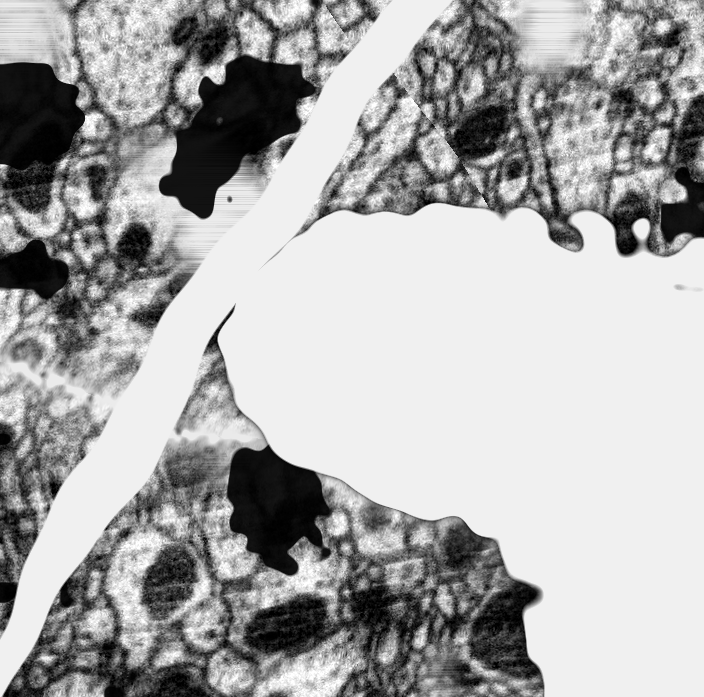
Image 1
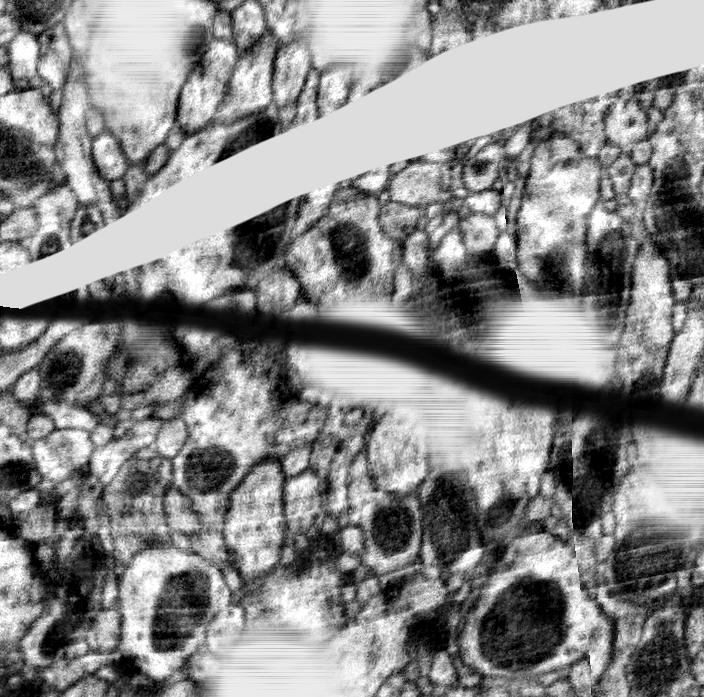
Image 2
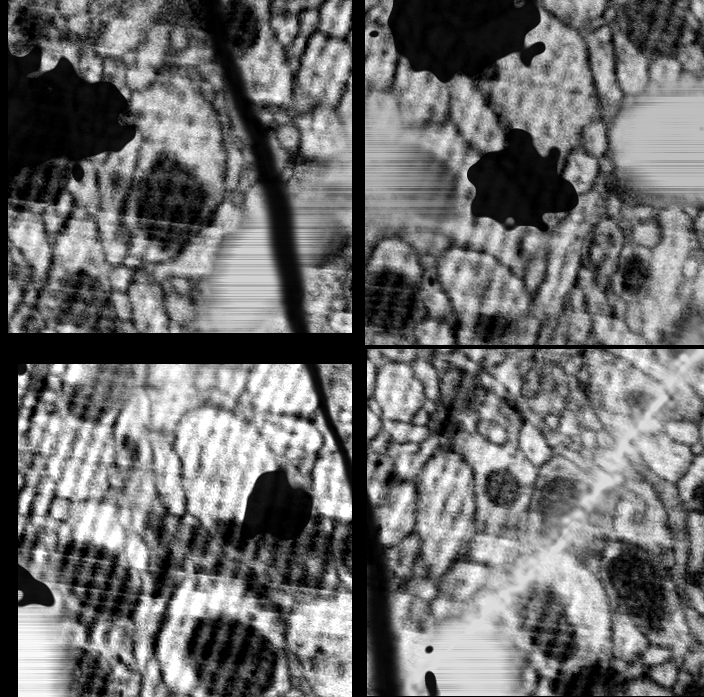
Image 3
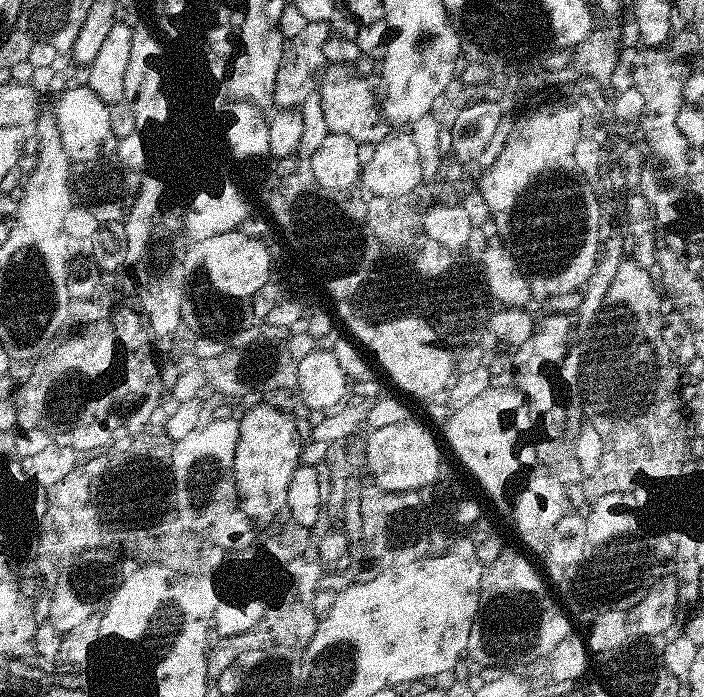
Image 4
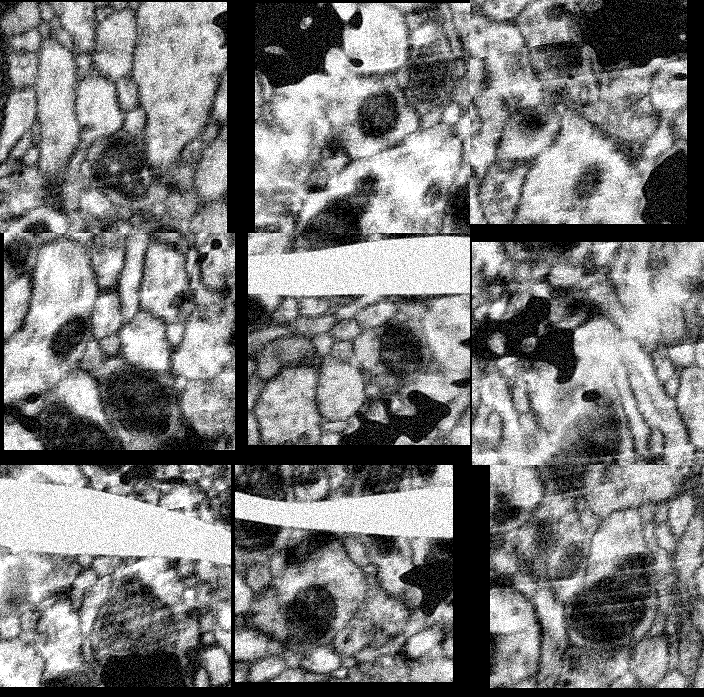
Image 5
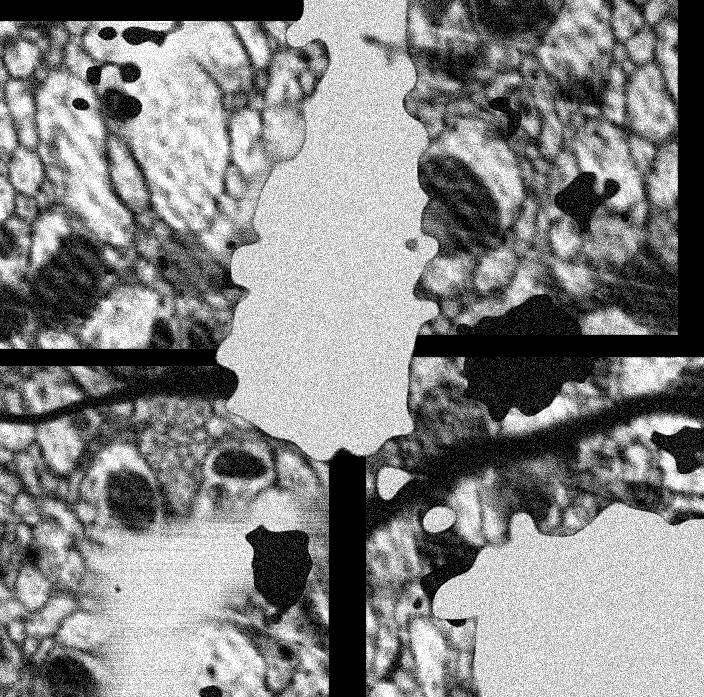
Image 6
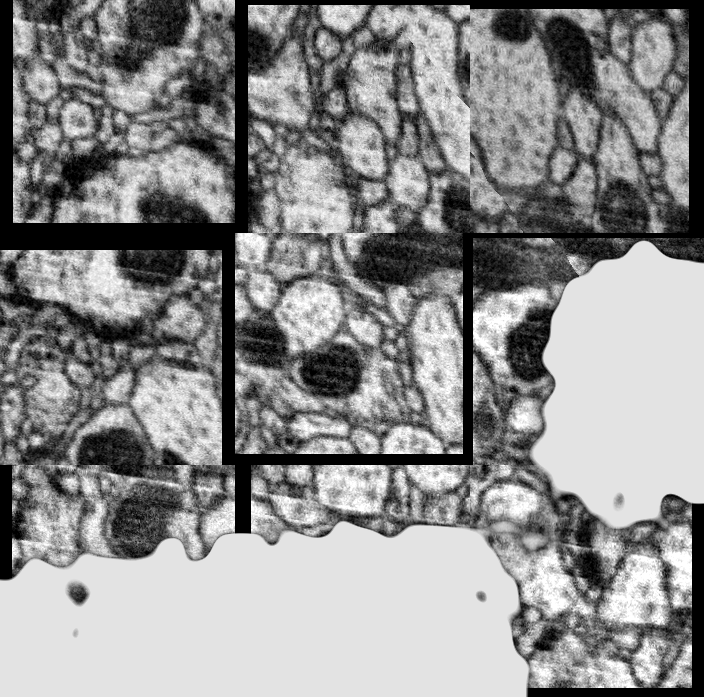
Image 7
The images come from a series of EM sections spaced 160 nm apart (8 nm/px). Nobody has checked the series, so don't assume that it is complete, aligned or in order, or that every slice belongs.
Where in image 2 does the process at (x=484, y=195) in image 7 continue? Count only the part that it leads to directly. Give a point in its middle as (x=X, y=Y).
(x=199, y=97)

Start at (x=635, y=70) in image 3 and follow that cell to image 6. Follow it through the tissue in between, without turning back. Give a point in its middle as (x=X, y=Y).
(x=248, y=26)

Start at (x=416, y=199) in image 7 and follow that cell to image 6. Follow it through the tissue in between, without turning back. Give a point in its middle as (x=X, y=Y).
(x=28, y=171)

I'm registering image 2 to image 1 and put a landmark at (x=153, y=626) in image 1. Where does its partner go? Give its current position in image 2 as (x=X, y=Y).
(x=170, y=633)

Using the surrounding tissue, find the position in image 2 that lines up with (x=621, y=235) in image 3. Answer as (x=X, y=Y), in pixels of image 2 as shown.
(x=64, y=229)

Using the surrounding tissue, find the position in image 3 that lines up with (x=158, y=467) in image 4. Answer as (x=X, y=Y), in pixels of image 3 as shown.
(x=548, y=486)

